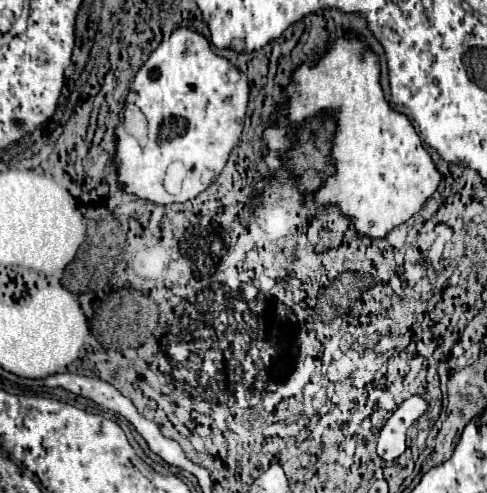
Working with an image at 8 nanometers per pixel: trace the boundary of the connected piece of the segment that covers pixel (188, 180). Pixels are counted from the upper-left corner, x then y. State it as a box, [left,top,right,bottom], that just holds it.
[114,27,250,205]

